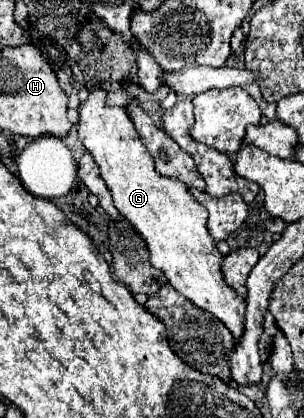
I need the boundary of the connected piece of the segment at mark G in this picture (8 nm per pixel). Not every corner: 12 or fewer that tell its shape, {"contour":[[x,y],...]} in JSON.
{"contour":[[92,78],[78,138],[152,266],[240,340],[206,208]]}

